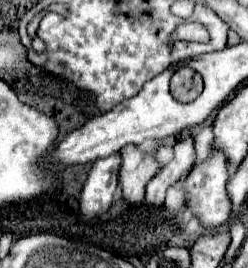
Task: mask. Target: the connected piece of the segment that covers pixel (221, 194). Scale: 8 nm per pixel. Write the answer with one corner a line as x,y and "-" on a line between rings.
214,148
210,150
210,154
196,164
190,174
186,176
186,192
188,192
188,200
194,206
194,214
200,220
200,224
210,230
216,232
218,228
222,228
228,220
230,220
230,196
226,190
230,178
230,166
226,166
226,158
222,158
222,154
218,154

